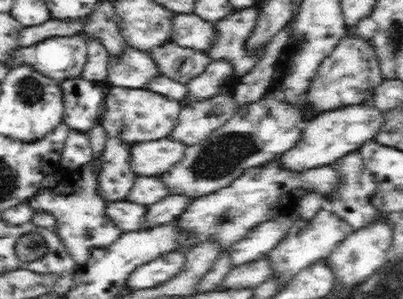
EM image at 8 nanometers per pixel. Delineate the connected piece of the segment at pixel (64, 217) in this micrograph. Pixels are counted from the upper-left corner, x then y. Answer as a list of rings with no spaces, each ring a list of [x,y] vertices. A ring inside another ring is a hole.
[[[97,126],[88,131],[92,157],[88,163],[80,166],[74,173],[74,185],[72,187],[54,187],[54,189],[40,189],[40,193],[30,198],[30,206],[34,211],[46,210],[56,217],[56,231],[65,239],[65,244],[74,256],[77,268],[93,257],[94,249],[101,249],[117,242],[123,234],[121,228],[117,226],[109,215],[109,201],[98,191],[98,181],[100,181],[100,170],[102,169],[100,160],[106,150],[106,143],[109,136],[104,127]]]

